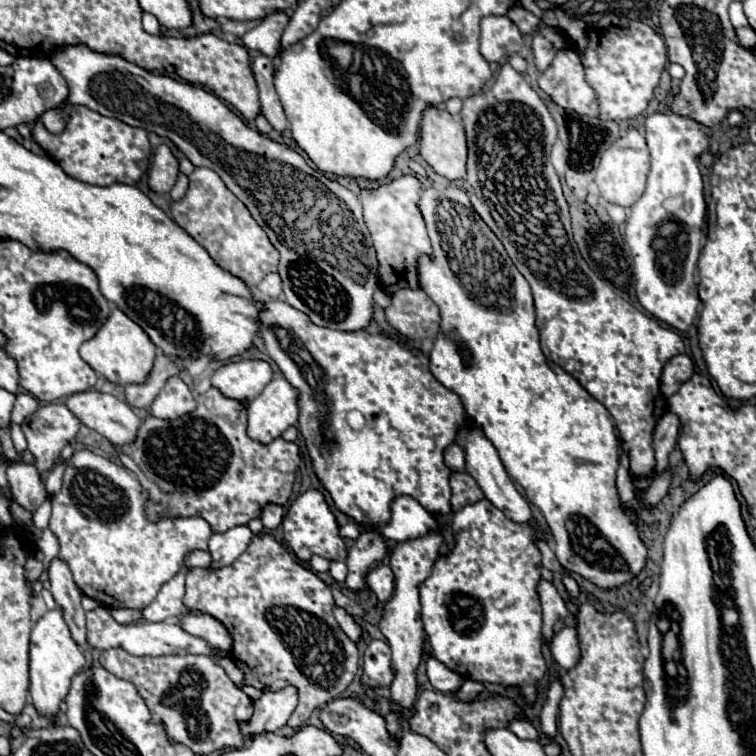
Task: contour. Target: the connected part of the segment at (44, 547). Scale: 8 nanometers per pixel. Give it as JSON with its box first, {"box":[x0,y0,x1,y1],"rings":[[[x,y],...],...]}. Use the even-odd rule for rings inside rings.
{"box":[37,528,59,582],"rings":[[[47,528],[43,531],[40,540],[37,543],[38,548],[42,551],[44,555],[43,560],[43,572],[40,576],[40,581],[44,582],[48,580],[48,567],[53,558],[58,554],[59,546],[56,537],[52,531]]]}

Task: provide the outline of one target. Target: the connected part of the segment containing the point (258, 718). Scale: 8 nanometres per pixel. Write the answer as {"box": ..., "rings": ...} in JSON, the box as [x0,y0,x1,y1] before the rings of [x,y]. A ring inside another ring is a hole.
{"box":[240,686,298,734],"rings":[[[286,686],[276,692],[264,692],[262,698],[254,702],[254,716],[250,722],[240,724],[244,734],[260,734],[264,730],[276,732],[286,726],[290,714],[296,710],[298,690],[294,686]]]}

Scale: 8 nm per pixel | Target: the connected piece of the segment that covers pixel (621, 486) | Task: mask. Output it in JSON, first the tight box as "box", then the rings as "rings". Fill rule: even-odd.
{"box":[618,452,634,504],"rings":[[[624,452],[622,454],[622,464],[620,464],[620,470],[618,470],[618,490],[620,490],[620,500],[624,504],[632,502],[634,500],[634,486],[630,482],[630,472],[628,472],[628,454]]]}

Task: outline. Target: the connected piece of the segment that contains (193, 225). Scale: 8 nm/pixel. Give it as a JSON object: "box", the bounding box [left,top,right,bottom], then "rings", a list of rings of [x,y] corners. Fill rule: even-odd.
{"box":[172,168,278,288],"rings":[[[196,168],[190,176],[188,190],[180,202],[172,202],[174,222],[188,232],[210,258],[232,276],[254,288],[266,274],[278,270],[278,252],[270,244],[266,232],[256,224],[246,206],[224,186],[220,176],[210,168]]]}

